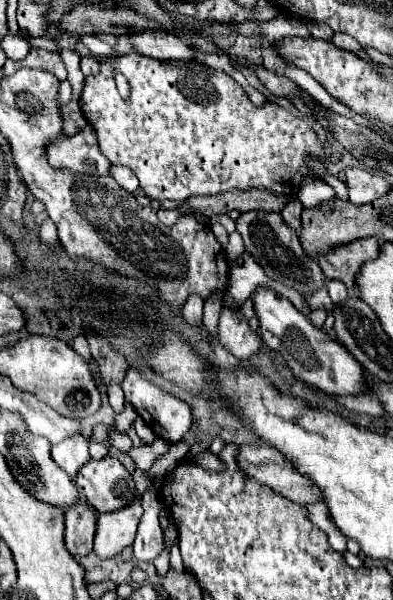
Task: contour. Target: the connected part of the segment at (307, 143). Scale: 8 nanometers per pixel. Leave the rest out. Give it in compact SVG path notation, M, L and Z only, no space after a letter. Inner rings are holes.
M135 51L105 59L101 61L101 71L85 79L85 89L79 103L83 115L97 131L99 145L107 159L113 165L127 165L139 177L145 195L157 201L185 201L193 195L217 195L229 191L231 187L255 187L277 195L295 195L295 189L299 191L307 177L321 179L309 167L309 157L325 165L323 143L303 119L291 115L275 101L253 105L233 77L223 71L215 71L201 61L191 61L185 65L175 61L159 61ZM115 71L121 71L129 81L131 93L127 101L123 101L117 91Z

